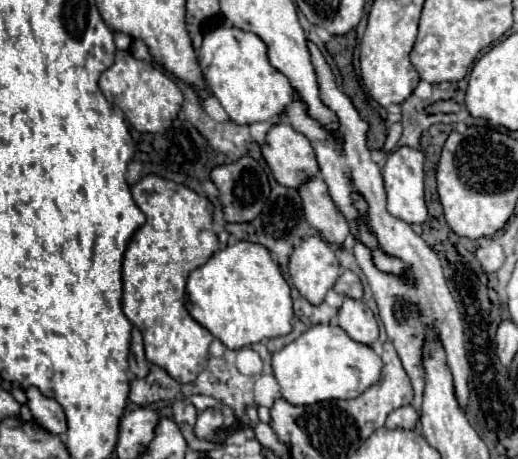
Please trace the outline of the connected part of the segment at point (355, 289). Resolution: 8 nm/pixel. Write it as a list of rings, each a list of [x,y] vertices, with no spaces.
[[[342,271],[342,275],[338,277],[338,281],[334,285],[334,291],[342,293],[346,297],[352,297],[352,299],[362,299],[362,283],[360,283],[358,275],[352,271]]]

